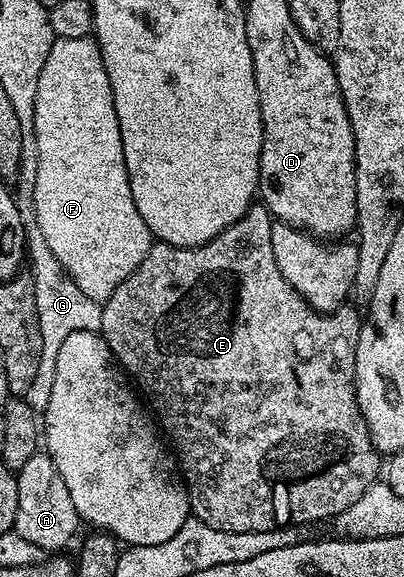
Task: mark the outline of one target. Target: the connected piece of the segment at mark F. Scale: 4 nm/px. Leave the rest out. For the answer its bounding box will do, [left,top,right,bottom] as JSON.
[34,38,152,305]

